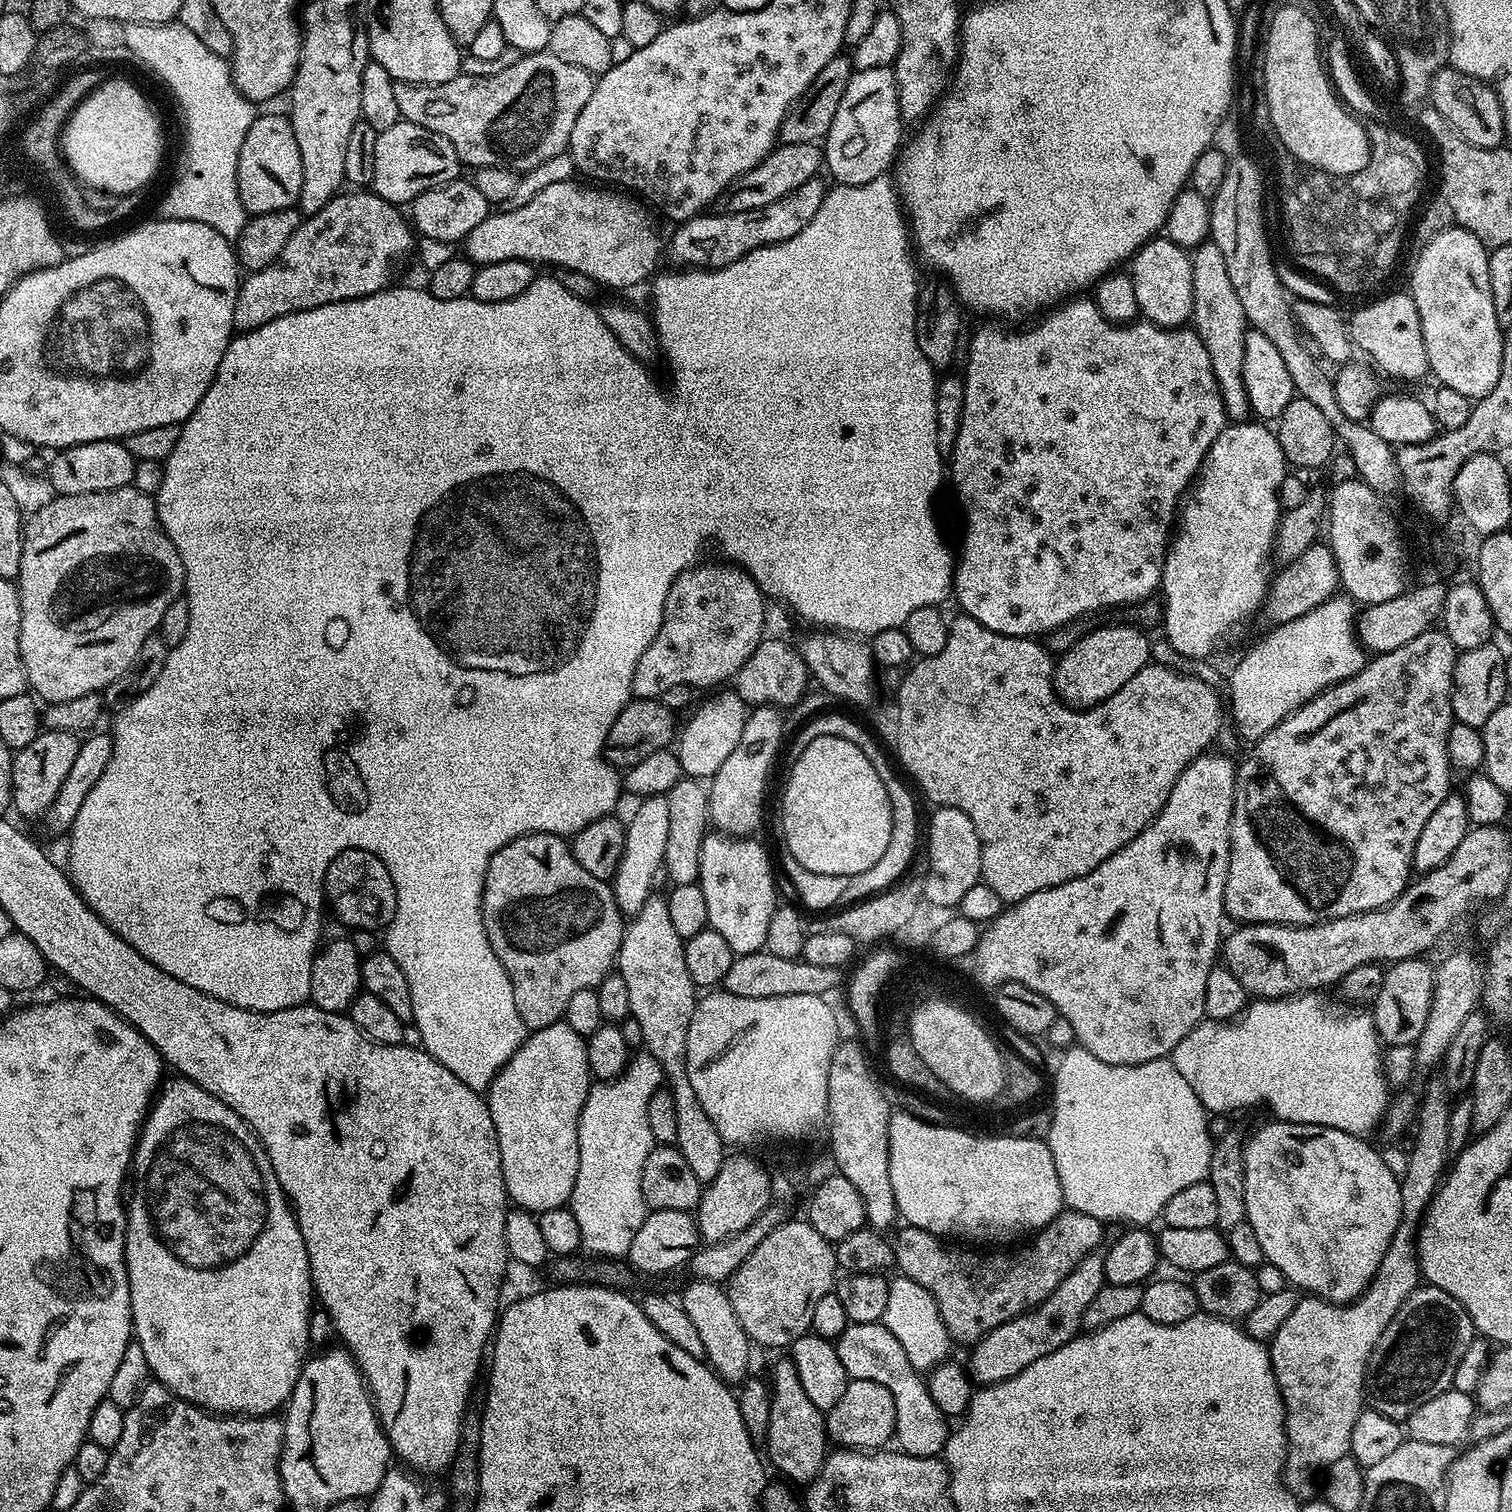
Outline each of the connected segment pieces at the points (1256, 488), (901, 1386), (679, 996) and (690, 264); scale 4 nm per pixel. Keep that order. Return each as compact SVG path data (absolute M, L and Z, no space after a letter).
M1232 422L1214 438L1214 446L1204 459L1204 465L1191 485L1190 491L1183 497L1182 507L1178 512L1178 523L1174 528L1174 535L1171 537L1167 553L1164 558L1164 569L1160 579L1160 588L1164 592L1164 632L1163 635L1188 660L1202 660L1211 657L1211 652L1219 646L1223 640L1231 638L1232 634L1252 615L1261 611L1264 598L1268 595L1270 583L1270 572L1268 574L1268 556L1273 555L1276 543L1276 527L1280 525L1282 505L1280 503L1279 491L1286 475L1286 461L1282 454L1282 446L1276 440L1276 433L1267 423L1264 422Z
M882 1322L875 1324L849 1323L846 1330L836 1337L835 1341L838 1358L842 1366L846 1366L846 1374L853 1380L869 1380L870 1382L882 1382L886 1390L896 1403L896 1434L894 1437L899 1451L911 1456L935 1456L939 1457L944 1451L944 1443L950 1435L949 1417L938 1410L938 1402L930 1398L925 1377L910 1366L910 1360L902 1351L898 1338L886 1330Z
M652 894L645 905L627 921L620 943L618 971L626 981L630 993L631 1019L642 1026L642 1038L647 1055L653 1056L664 1071L667 1087L674 1098L674 1111L678 1117L678 1138L675 1147L686 1158L686 1163L701 1185L709 1184L726 1155L722 1134L702 1110L694 1086L690 1086L690 1073L686 1060L686 1034L690 1018L694 1018L698 989L686 970L684 941L670 922L670 910L663 895Z
M817 178L806 182L806 186L798 186L798 190L786 194L786 198L782 198L778 202L770 202L770 206L762 206L758 210L746 210L745 212L721 211L720 216L701 214L695 216L692 220L685 220L677 227L680 229L673 234L672 241L669 244L667 241L667 255L668 252L672 255L672 260L676 263L673 265L683 266L685 269L721 268L722 266L730 266L730 262L738 262L738 258L750 254L750 250L770 246L778 242L786 242L786 238L794 238L794 234L803 230L818 214L818 206L822 206L826 191L826 184L823 184L822 181L823 179Z

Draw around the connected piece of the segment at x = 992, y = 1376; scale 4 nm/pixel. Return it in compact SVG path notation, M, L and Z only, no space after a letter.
M1093 1254L1081 1258L1078 1266L1074 1266L1074 1270L1062 1278L1050 1298L1043 1300L1031 1312L1025 1312L1023 1316L990 1330L990 1334L971 1345L972 1357L966 1360L971 1379L980 1386L997 1384L1026 1370L1030 1362L1038 1362L1038 1358L1046 1358L1046 1354L1054 1354L1054 1350L1066 1346L1066 1342L1081 1335L1082 1314L1086 1314L1086 1306L1090 1306L1090 1301L1097 1296L1098 1290L1104 1288L1105 1283L1103 1255Z

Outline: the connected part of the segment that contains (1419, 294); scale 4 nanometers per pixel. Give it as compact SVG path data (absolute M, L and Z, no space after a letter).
M1452 227L1449 230L1438 233L1424 256L1421 256L1419 268L1416 273L1416 306L1418 306L1418 318L1422 322L1422 342L1426 342L1426 358L1428 359L1429 373L1440 379L1439 383L1450 390L1458 390L1458 394L1466 394L1468 399L1475 402L1481 400L1490 390L1494 390L1494 385L1498 383L1498 374L1502 374L1502 346L1504 345L1504 334L1498 322L1498 314L1494 314L1494 294L1490 290L1490 266L1488 265L1489 249L1472 232L1467 232L1459 227Z

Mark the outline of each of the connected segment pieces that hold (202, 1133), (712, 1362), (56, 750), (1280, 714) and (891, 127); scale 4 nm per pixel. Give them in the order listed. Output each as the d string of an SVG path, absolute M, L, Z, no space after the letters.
M175 1079L163 1081L144 1118L144 1127L136 1137L136 1151L132 1153L130 1172L133 1177L136 1175L136 1185L132 1188L132 1201L126 1204L124 1261L130 1282L134 1340L146 1354L148 1370L155 1383L170 1389L178 1398L217 1414L271 1416L279 1413L292 1397L304 1361L309 1355L308 1320L314 1311L314 1289L306 1246L290 1201L274 1174L274 1166L270 1166L264 1145L252 1133L252 1127L238 1114L234 1114L230 1106L214 1098L214 1094L202 1090L202 1086L193 1080Z
M689 1279L684 1293L678 1296L682 1310L690 1314L694 1326L702 1338L702 1346L706 1346L706 1360L713 1372L725 1382L740 1382L749 1375L748 1335L742 1330L738 1322L738 1314L734 1314L734 1306L730 1306L727 1291L717 1281Z
M53 728L41 730L30 746L19 749L12 757L12 808L20 816L43 817L48 807L58 798L74 758L78 758L82 740L77 733L63 732Z
M1337 594L1331 600L1322 602L1302 618L1288 624L1278 624L1271 629L1265 640L1260 640L1240 661L1232 672L1232 681L1228 684L1228 696L1232 699L1230 720L1236 723L1240 736L1249 742L1261 740L1266 733L1274 730L1292 712L1297 712L1306 702L1310 702L1320 692L1340 684L1356 675L1366 663L1366 653L1356 639L1357 609L1347 595Z
M892 68L853 71L850 82L846 82L846 90L842 93L842 102L838 102L834 122L830 122L828 135L822 141L826 172L833 176L836 184L862 186L866 182L874 182L874 178L885 175L893 167L901 151L900 127L902 127L902 121L898 106L895 71Z

